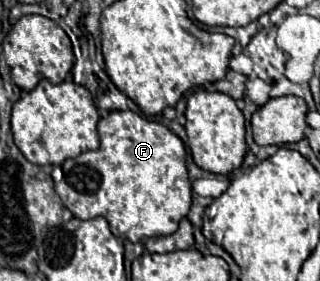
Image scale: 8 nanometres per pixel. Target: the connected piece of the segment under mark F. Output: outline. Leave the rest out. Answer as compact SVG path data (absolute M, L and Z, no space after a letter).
M111 111L97 123L101 145L95 151L85 151L77 159L67 159L63 167L63 181L55 185L61 203L77 219L105 217L113 235L129 239L133 243L149 237L161 237L175 233L179 221L187 217L191 209L191 181L185 165L185 145L165 125L147 121L133 111Z

